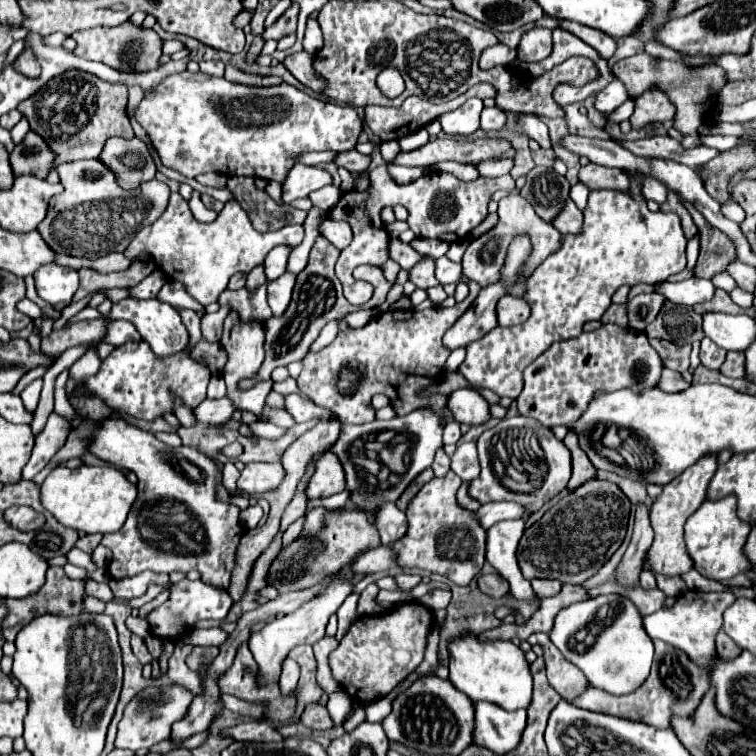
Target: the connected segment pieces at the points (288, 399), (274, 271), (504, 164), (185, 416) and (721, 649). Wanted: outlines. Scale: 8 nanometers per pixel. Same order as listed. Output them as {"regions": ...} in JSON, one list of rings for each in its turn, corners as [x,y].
{"regions":[[[[289,394],[285,396],[285,410],[295,418],[295,422],[305,422],[309,418],[329,418],[331,412],[325,408],[319,408],[317,404],[309,402],[305,396]]],[[[281,244],[281,246],[273,248],[267,254],[267,258],[265,258],[265,274],[267,274],[267,280],[275,280],[275,278],[279,278],[285,272],[287,260],[289,260],[289,254],[291,252],[293,252],[293,248]]],[[[489,160],[489,162],[479,162],[475,166],[477,166],[481,176],[501,176],[501,174],[507,174],[511,170],[513,162],[511,160],[495,160],[495,162]]],[[[177,406],[175,416],[179,418],[181,426],[185,426],[185,428],[191,428],[191,426],[197,424],[197,420],[193,420],[193,412],[189,408],[185,408],[185,406]]],[[[719,630],[719,634],[717,634],[717,652],[719,652],[721,658],[731,660],[741,652],[741,648],[737,648],[737,644],[733,644],[733,640],[729,640],[729,636],[725,636],[725,630]]]]}

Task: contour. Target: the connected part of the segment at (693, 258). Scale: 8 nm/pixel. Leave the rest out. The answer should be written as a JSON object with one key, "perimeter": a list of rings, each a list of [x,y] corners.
{"perimeter":[[[699,232],[687,240],[687,268],[693,270],[693,264],[697,262],[699,256]]]}

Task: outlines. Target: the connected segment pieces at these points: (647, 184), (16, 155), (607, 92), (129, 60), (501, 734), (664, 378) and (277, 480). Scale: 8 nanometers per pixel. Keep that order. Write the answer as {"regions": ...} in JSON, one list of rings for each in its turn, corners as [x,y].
{"regions":[[[[627,172],[627,174],[629,174],[629,176],[637,176],[637,178],[643,180],[643,196],[645,196],[647,200],[655,200],[657,204],[665,202],[665,196],[667,196],[665,184],[661,184],[661,182],[657,182],[657,180],[651,180],[651,178],[643,178],[641,174],[633,174],[633,172]]],[[[27,132],[23,142],[15,144],[11,156],[11,168],[15,176],[35,176],[45,180],[49,172],[55,168],[55,156],[49,144],[37,136],[37,132]]],[[[615,80],[609,84],[609,88],[605,88],[603,92],[597,94],[595,98],[595,108],[601,112],[601,114],[609,114],[613,112],[617,106],[621,106],[625,100],[627,100],[627,90],[623,86],[623,82]]],[[[125,20],[125,24],[119,24],[113,28],[97,26],[97,28],[89,28],[89,30],[79,30],[77,34],[73,32],[73,40],[77,42],[77,46],[73,50],[75,56],[81,56],[85,60],[103,62],[121,72],[149,72],[149,70],[157,70],[161,66],[163,40],[157,36],[155,30],[135,26],[131,20]]],[[[475,702],[475,740],[493,752],[511,752],[525,730],[527,712],[505,712],[497,704]]],[[[665,368],[663,374],[661,374],[661,380],[659,380],[657,388],[661,388],[663,392],[681,392],[681,390],[689,388],[689,382],[685,382],[685,380],[681,378],[681,374]]],[[[249,462],[245,464],[237,486],[247,494],[265,494],[277,490],[285,478],[285,468],[281,462]]]]}

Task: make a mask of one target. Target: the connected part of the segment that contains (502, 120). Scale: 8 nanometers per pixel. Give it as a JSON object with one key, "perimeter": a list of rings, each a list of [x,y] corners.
{"perimeter":[[[497,106],[493,108],[483,108],[481,112],[481,128],[487,132],[501,132],[507,126],[507,114],[499,110]]]}

